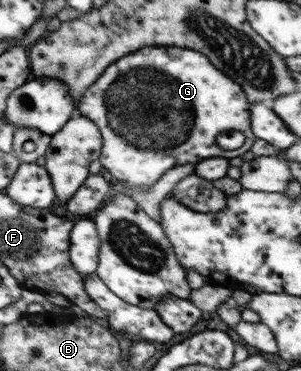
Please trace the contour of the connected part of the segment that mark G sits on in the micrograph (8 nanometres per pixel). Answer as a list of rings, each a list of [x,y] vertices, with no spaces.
[[[152,45],[125,54],[108,65],[103,73],[86,89],[76,105],[88,120],[100,129],[103,141],[100,158],[113,179],[134,188],[150,188],[174,165],[197,164],[199,159],[207,159],[207,147],[217,147],[217,135],[223,131],[241,131],[247,141],[235,151],[217,149],[213,156],[227,158],[240,157],[249,151],[257,139],[251,133],[249,109],[251,103],[237,83],[233,83],[225,73],[215,69],[209,58],[197,50],[180,46]]]

